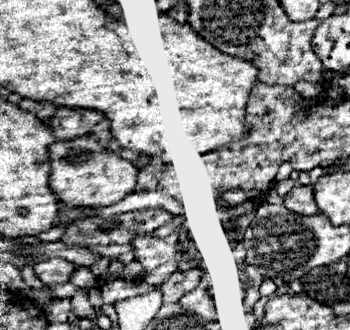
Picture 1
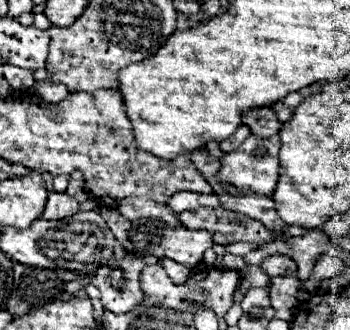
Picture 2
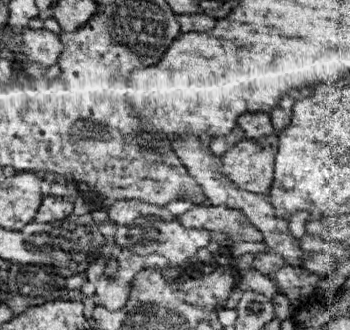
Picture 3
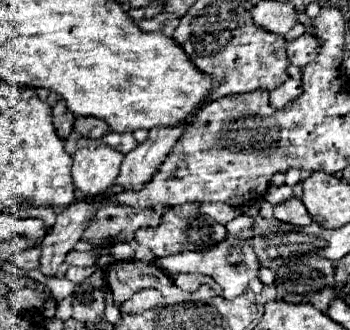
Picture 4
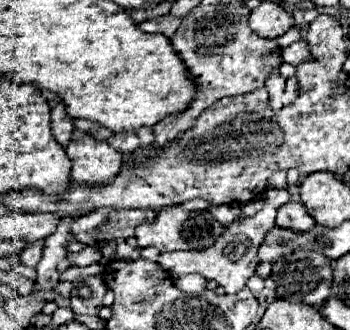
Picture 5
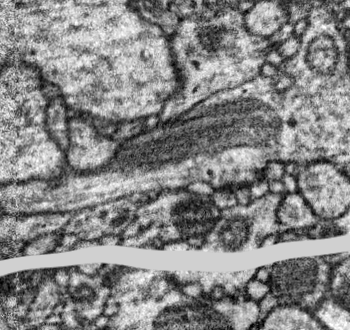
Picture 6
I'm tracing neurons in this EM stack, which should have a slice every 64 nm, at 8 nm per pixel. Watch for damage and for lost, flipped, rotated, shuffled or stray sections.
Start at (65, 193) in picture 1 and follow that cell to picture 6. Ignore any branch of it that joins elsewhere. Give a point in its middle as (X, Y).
(89, 152)

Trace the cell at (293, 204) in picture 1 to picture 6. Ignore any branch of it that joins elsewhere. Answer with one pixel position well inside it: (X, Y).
(294, 212)

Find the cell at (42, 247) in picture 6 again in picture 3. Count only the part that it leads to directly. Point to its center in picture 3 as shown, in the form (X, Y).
(322, 263)

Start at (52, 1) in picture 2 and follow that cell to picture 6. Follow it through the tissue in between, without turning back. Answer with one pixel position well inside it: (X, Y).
(268, 18)

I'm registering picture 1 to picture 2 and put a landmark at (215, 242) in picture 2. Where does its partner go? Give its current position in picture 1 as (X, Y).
(124, 245)

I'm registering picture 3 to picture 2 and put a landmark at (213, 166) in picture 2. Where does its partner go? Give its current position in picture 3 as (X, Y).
(208, 166)

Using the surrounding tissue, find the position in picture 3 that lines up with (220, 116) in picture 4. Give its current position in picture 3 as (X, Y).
(124, 116)

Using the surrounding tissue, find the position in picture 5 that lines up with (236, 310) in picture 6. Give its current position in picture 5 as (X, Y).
(235, 303)

